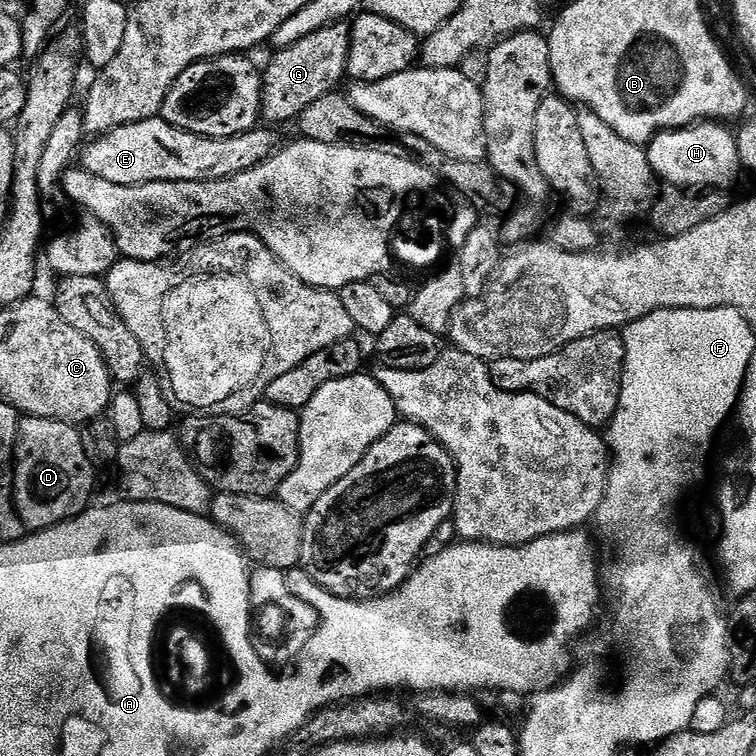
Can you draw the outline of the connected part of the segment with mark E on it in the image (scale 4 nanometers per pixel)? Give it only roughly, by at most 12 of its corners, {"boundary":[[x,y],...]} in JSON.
{"boundary":[[159,118],[111,128],[82,166],[118,186],[227,180],[272,157],[271,127],[215,140]]}

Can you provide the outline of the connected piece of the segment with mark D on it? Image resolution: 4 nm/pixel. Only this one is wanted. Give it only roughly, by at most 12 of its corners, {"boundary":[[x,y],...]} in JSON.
{"boundary":[[24,416],[10,491],[29,533],[89,507],[77,425]]}

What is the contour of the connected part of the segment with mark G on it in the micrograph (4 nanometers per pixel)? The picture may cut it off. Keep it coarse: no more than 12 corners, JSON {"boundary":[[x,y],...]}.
{"boundary":[[331,24],[262,72],[269,125],[341,87],[351,27]]}

